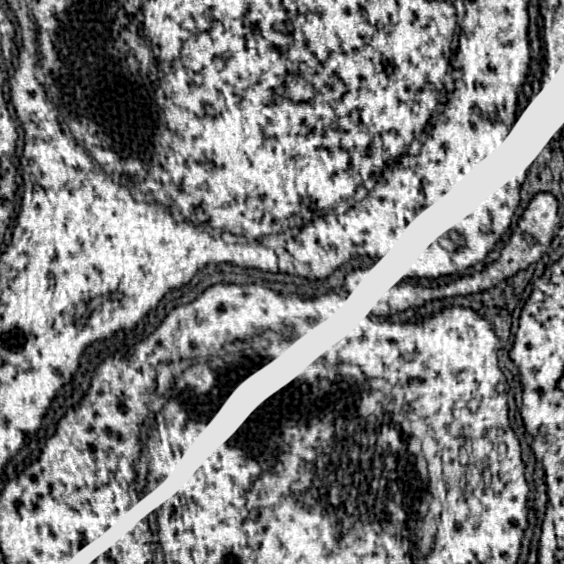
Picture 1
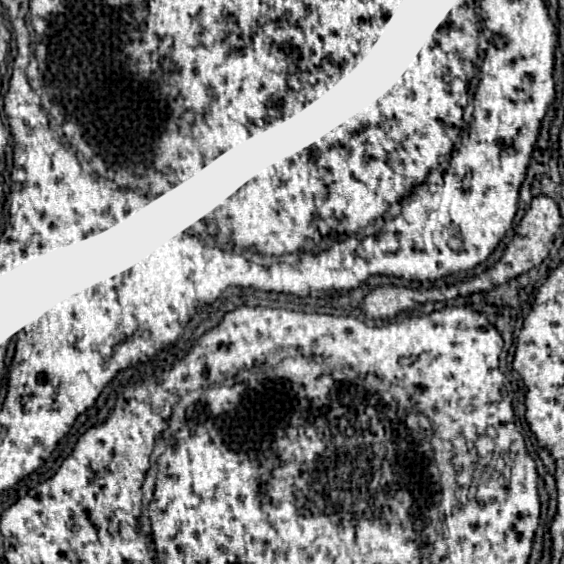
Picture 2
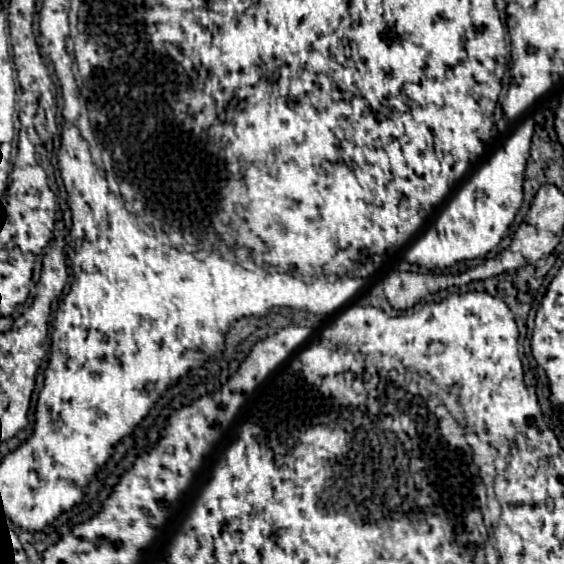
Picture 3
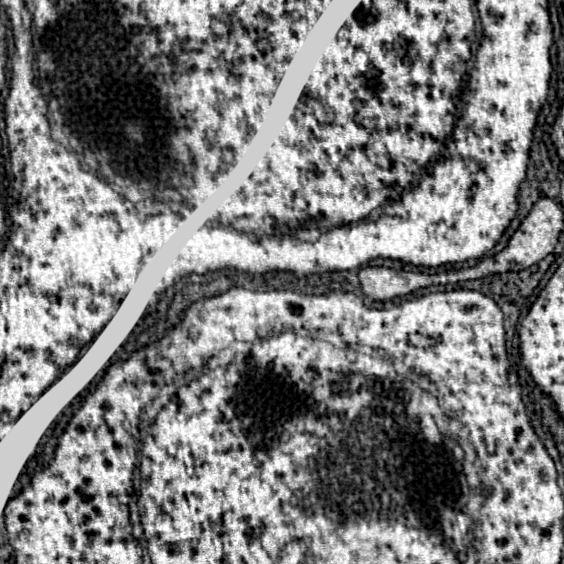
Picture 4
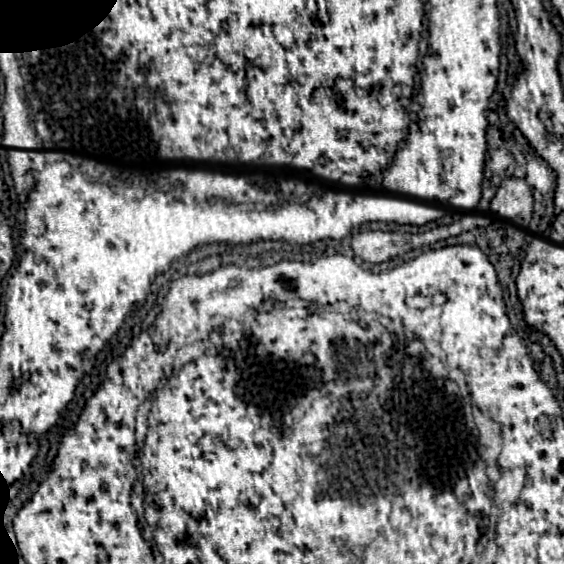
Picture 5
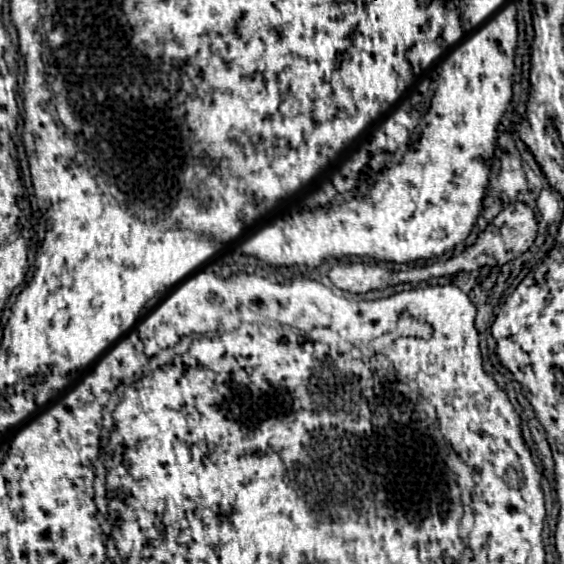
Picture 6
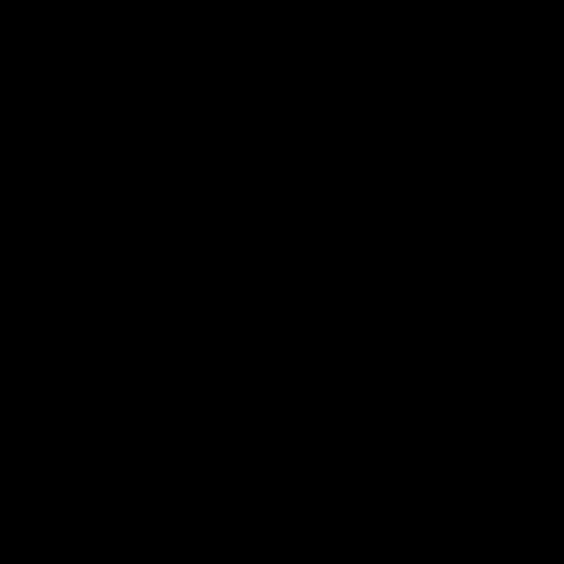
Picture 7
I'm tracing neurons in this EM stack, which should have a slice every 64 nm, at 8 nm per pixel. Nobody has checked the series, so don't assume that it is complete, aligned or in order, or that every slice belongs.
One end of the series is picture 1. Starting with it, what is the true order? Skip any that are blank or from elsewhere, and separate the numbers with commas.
1, 2, 3, 4, 5, 6

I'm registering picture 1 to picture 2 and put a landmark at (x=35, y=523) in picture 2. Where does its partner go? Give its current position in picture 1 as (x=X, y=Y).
(x=26, y=506)

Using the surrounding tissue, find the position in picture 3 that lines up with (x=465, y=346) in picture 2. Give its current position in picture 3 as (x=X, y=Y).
(x=480, y=336)

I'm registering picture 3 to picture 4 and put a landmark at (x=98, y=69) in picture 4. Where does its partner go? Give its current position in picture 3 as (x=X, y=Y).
(x=152, y=119)

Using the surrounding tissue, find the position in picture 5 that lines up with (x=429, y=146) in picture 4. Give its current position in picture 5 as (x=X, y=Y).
(x=395, y=143)

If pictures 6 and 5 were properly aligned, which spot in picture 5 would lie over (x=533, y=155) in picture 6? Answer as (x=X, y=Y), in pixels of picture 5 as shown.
(x=517, y=131)

